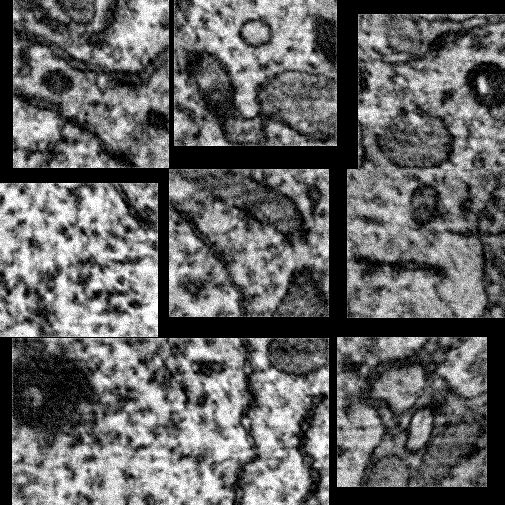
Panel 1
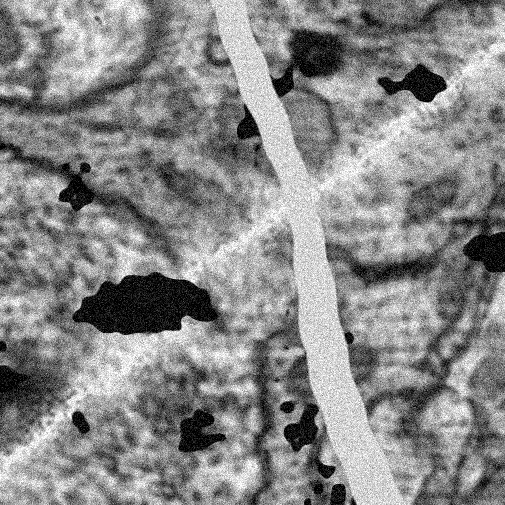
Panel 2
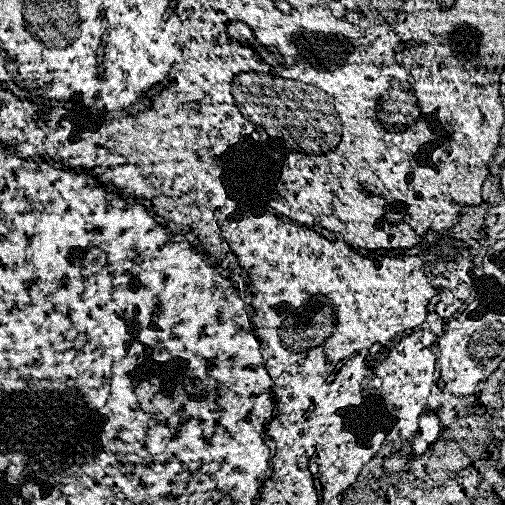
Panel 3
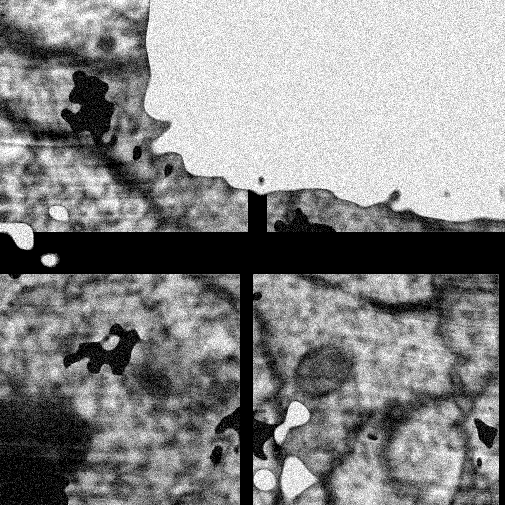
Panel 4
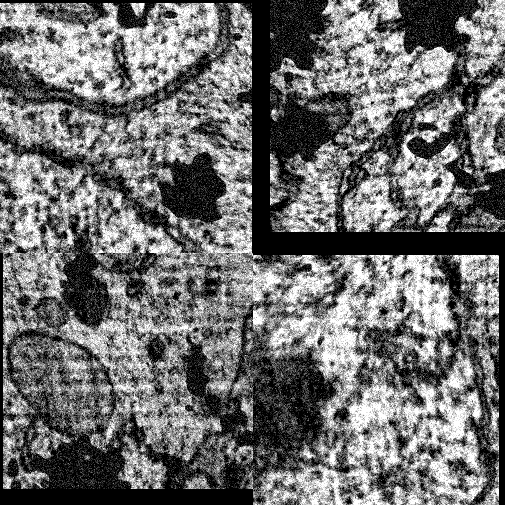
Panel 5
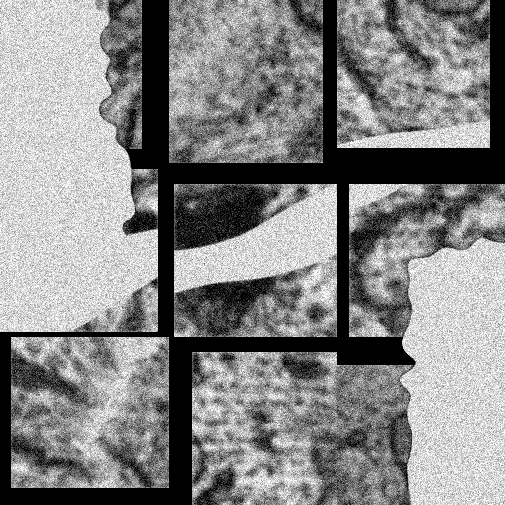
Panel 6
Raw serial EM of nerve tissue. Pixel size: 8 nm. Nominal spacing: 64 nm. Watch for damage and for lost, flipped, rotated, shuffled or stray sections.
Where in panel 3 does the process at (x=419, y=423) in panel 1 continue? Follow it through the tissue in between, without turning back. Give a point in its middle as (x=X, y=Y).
(x=429, y=430)

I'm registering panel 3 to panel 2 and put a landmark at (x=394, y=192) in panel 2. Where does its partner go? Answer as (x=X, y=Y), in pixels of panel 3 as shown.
(x=373, y=200)

